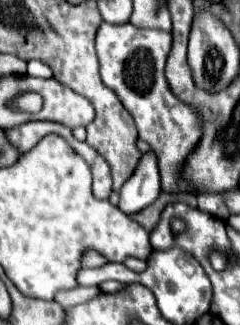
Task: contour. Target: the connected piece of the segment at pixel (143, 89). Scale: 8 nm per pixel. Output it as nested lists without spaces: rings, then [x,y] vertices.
[[[101,23],[95,47],[103,83],[115,91],[123,107],[135,119],[139,139],[147,141],[157,155],[161,189],[167,193],[197,193],[195,187],[183,177],[183,167],[203,137],[203,119],[195,107],[177,99],[165,83],[163,69],[171,51],[171,41],[173,37],[167,31],[139,29],[131,23]]]

